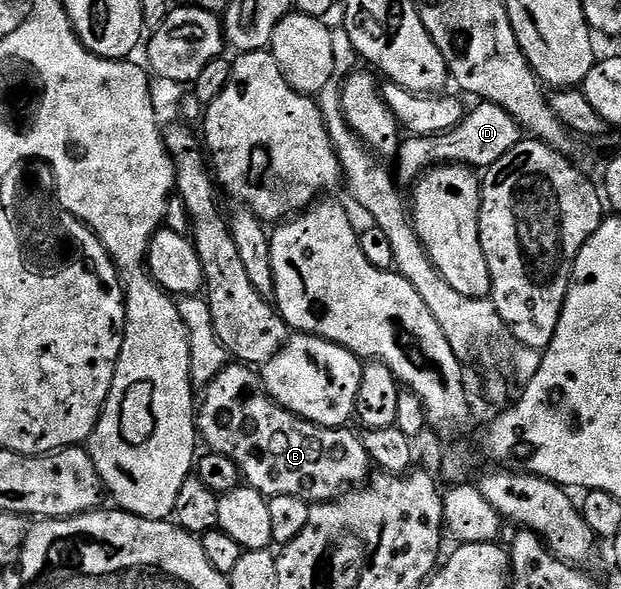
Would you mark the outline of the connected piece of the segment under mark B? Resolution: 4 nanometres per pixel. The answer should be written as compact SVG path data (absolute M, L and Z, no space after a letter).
M230 362L226 364L222 372L220 372L210 384L204 385L203 392L205 392L205 401L203 401L202 404L200 401L199 415L196 417L200 439L204 441L204 443L206 440L206 442L210 444L208 447L212 449L212 451L218 452L220 456L231 458L231 462L235 462L235 466L240 470L244 483L248 485L248 487L260 492L261 495L266 498L271 496L298 496L310 502L324 502L334 499L346 486L360 485L362 481L370 475L369 468L371 469L371 461L367 450L363 446L361 437L356 431L354 433L349 432L350 429L348 427L318 428L317 425L311 423L311 421L304 420L302 416L296 416L291 410L279 406L266 394L261 383L260 375L258 375L252 367L240 362Z

